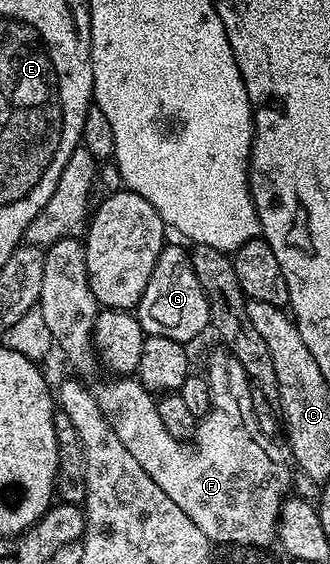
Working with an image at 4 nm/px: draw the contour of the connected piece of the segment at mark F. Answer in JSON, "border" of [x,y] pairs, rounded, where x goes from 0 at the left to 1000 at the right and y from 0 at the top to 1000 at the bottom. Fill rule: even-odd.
{"border":[[[667,621],[633,638],[627,676],[633,681],[633,707],[639,722],[627,736],[606,739],[591,768],[597,801],[573,796],[570,785],[533,780],[518,773],[494,748],[482,748],[482,734],[470,709],[439,693],[424,674],[412,670],[330,670],[321,681],[288,688],[300,713],[300,727],[327,741],[330,754],[348,762],[361,784],[385,791],[385,805],[445,833],[445,848],[470,855],[627,947],[648,966],[661,965],[770,965],[797,972],[827,963],[845,950],[845,924],[852,918],[852,890],[867,885],[876,865],[879,817],[861,793],[836,787],[827,773],[812,773],[776,752],[776,727],[764,716],[761,676],[752,663],[724,649],[724,642],[688,621]]]}

